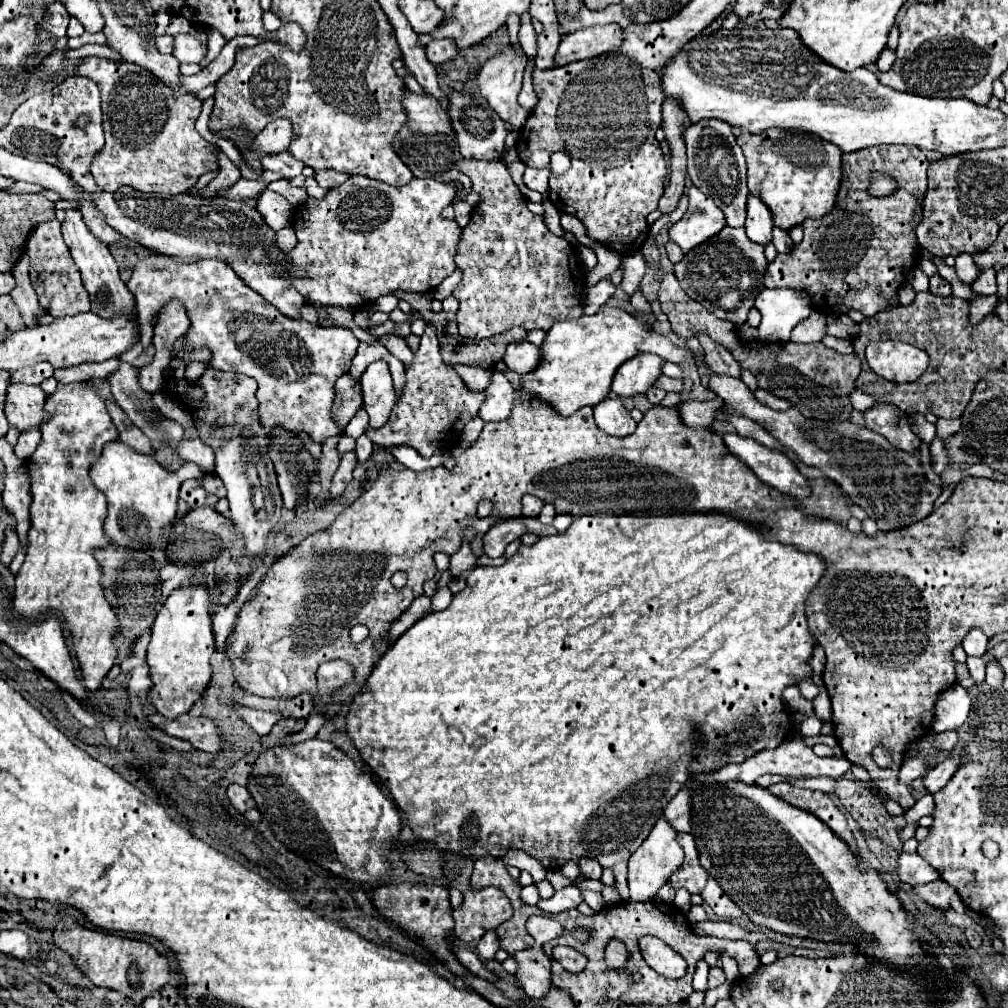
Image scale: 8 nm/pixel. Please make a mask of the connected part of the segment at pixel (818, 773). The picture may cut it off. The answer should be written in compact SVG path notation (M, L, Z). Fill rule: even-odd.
M798 735L798 739L788 737L784 743L780 743L780 747L770 749L770 751L760 751L760 755L754 755L740 765L728 765L728 767L722 767L720 771L700 775L698 781L716 783L716 781L740 779L740 781L752 785L764 773L776 773L776 775L784 775L784 777L786 775L792 775L792 777L842 777L850 767L852 767L852 763L848 759L844 759L844 755L842 757L818 757L818 755L814 755L814 751L810 747L806 747Z

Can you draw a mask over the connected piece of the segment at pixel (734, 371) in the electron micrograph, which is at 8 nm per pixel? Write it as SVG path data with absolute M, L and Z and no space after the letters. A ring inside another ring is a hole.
M696 335L696 337L698 337L698 341L700 341L702 349L704 349L706 365L716 375L732 375L732 377L740 379L740 365L734 361L730 351L726 351L722 345L708 339L708 335Z

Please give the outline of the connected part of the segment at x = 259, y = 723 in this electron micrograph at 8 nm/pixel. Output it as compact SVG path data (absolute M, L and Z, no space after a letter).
M228 701L228 705L234 707L234 711L236 711L260 737L268 735L270 729L274 727L274 723L278 723L282 717L286 717L286 715L280 713L280 711L250 711L250 709L238 709L238 707L234 705L234 701Z

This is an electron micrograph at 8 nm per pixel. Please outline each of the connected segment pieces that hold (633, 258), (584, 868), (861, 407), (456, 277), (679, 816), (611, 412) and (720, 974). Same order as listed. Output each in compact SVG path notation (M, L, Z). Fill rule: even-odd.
M636 253L636 255L628 255L622 259L622 269L624 269L624 279L622 279L620 287L624 289L624 293L628 297L632 297L636 291L640 291L640 281L644 277L646 263L644 263L642 255Z
M580 859L580 871L588 879L600 879L602 877L602 867L596 859Z
M858 389L850 393L850 403L852 403L852 407L854 407L856 411L862 411L862 413L864 413L864 411L868 411L868 409L872 409L874 405L878 405L870 395L860 393Z
M456 269L450 277L446 277L446 279L432 291L432 299L442 301L444 297L450 297L450 295L452 295L452 289L454 289L458 283L460 283L460 271Z
M682 787L672 801L668 803L668 807L664 809L664 819L668 823L672 823L672 827L678 833L688 833L690 831L690 789Z
M606 397L604 401L594 405L594 419L596 425L614 437L626 437L632 435L636 429L636 421L630 417L630 411L624 407L622 399L610 399Z
M712 967L712 969L710 969L710 977L708 977L708 989L716 989L716 987L720 987L722 983L726 983L724 971L722 971L720 967Z

